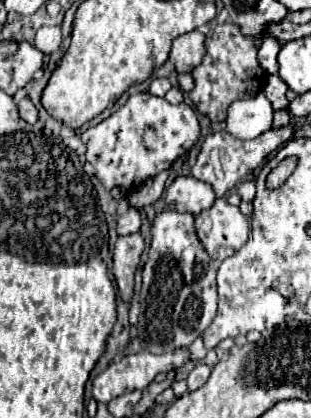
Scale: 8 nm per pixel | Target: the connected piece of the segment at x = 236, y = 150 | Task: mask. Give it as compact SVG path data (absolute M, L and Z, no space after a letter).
M289 123L281 129L269 129L267 133L261 133L259 137L251 139L251 141L241 141L237 137L231 137L227 131L215 131L215 133L209 133L201 145L201 151L199 151L199 157L191 169L191 173L205 181L205 183L211 183L213 191L217 197L223 197L229 189L233 189L249 171L257 169L259 163L275 149L279 149L279 145L287 143L295 133L295 123Z

